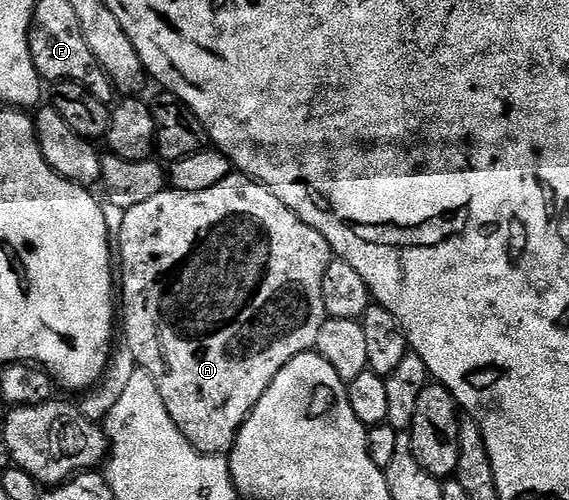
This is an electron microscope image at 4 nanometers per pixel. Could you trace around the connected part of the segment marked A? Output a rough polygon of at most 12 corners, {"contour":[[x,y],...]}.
{"contour":[[248,175],[126,208],[120,331],[229,456],[328,318],[332,252]]}

